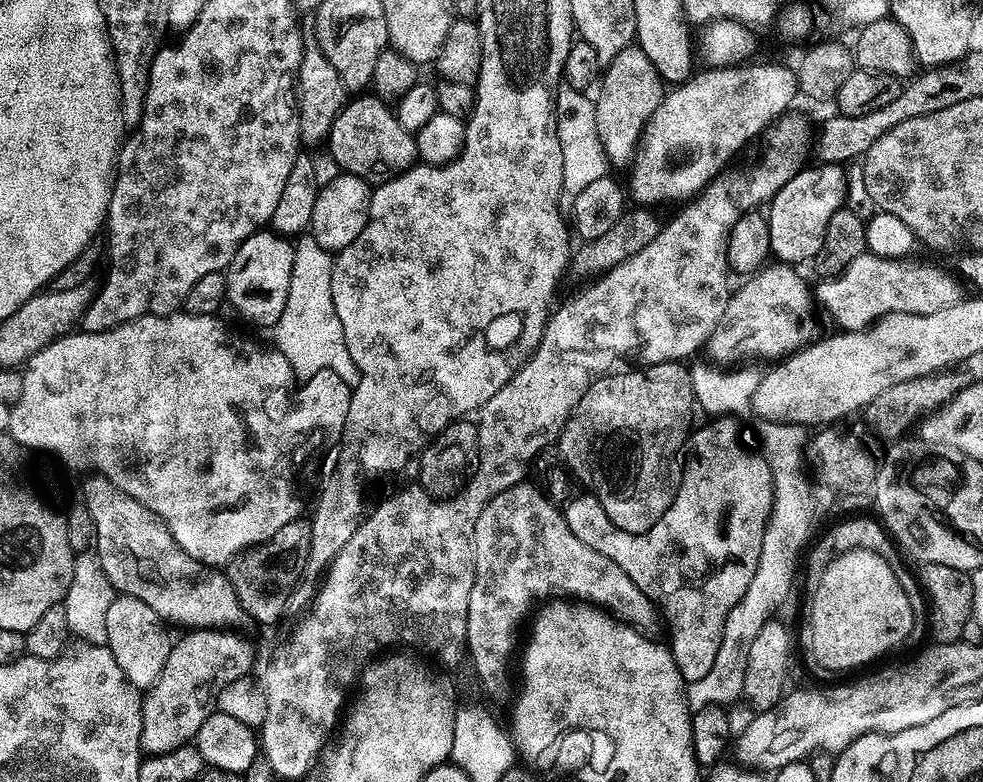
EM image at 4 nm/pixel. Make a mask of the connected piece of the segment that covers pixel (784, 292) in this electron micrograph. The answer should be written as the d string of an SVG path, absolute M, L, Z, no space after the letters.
M783 262L769 263L729 295L720 325L706 345L707 359L713 365L736 366L741 363L739 360L776 362L807 348L817 339L814 292L796 272L799 271L795 267Z

